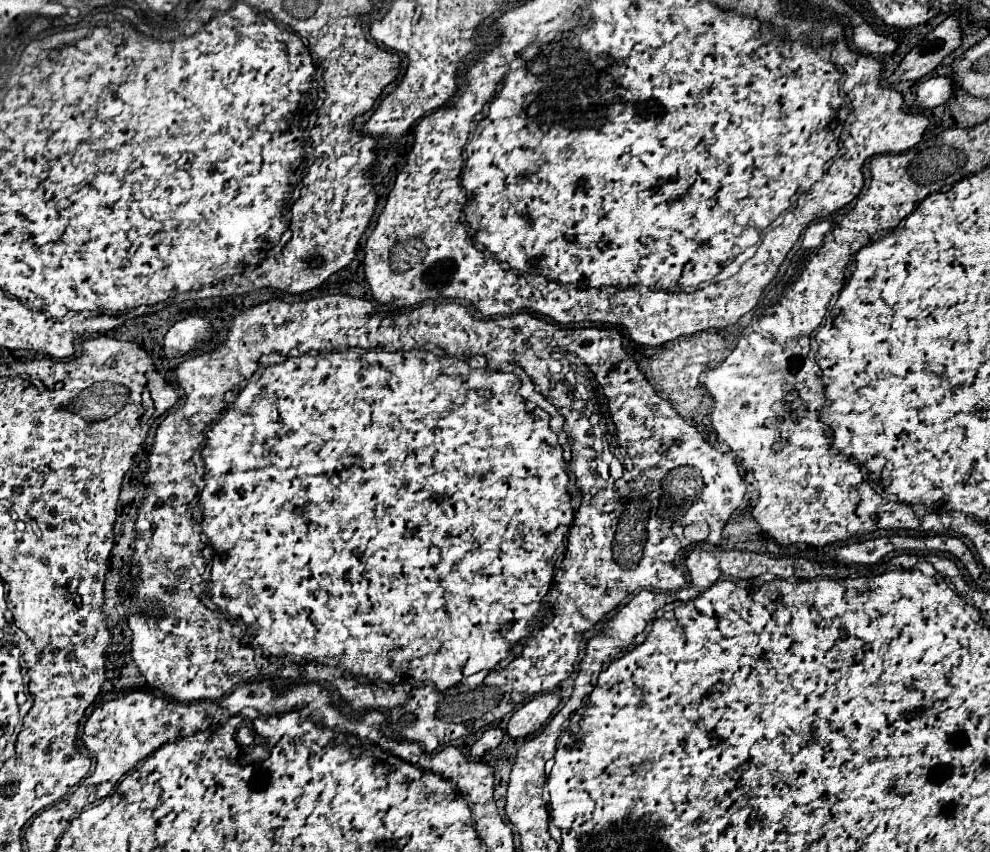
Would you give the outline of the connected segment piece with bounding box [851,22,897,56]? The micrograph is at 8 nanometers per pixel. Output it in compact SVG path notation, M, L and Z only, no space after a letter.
M865 22L851 24L851 30L853 30L853 34L851 34L853 44L859 50L863 50L865 54L877 54L877 56L881 56L881 54L891 54L897 48L897 42L895 40L885 38L885 36L877 36L871 30L871 26L867 26Z

